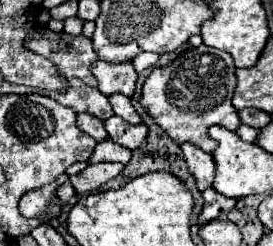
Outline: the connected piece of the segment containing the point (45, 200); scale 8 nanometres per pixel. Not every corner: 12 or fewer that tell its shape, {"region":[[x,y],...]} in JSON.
{"region":[[60,175],[54,183],[26,193],[19,202],[27,218],[41,216],[58,185],[68,181]]}

